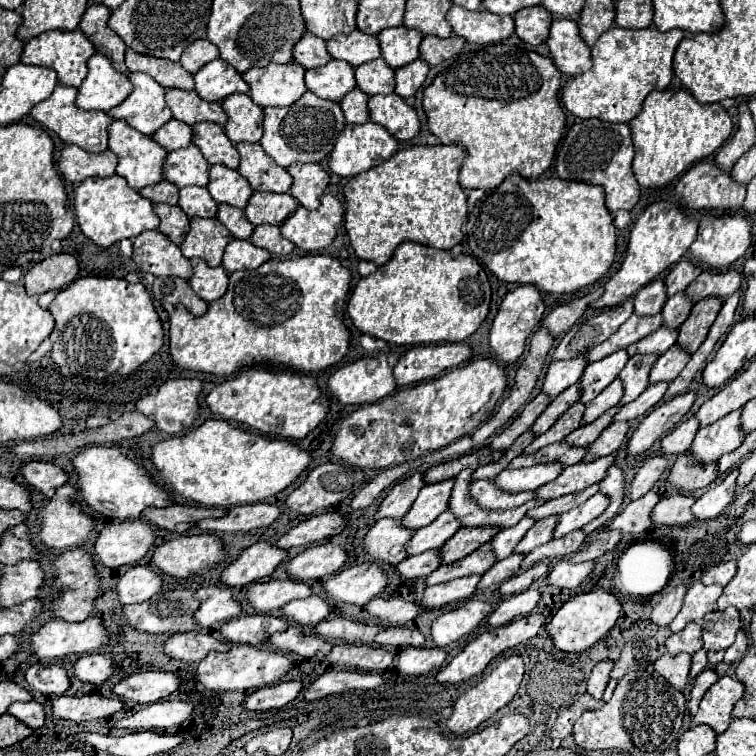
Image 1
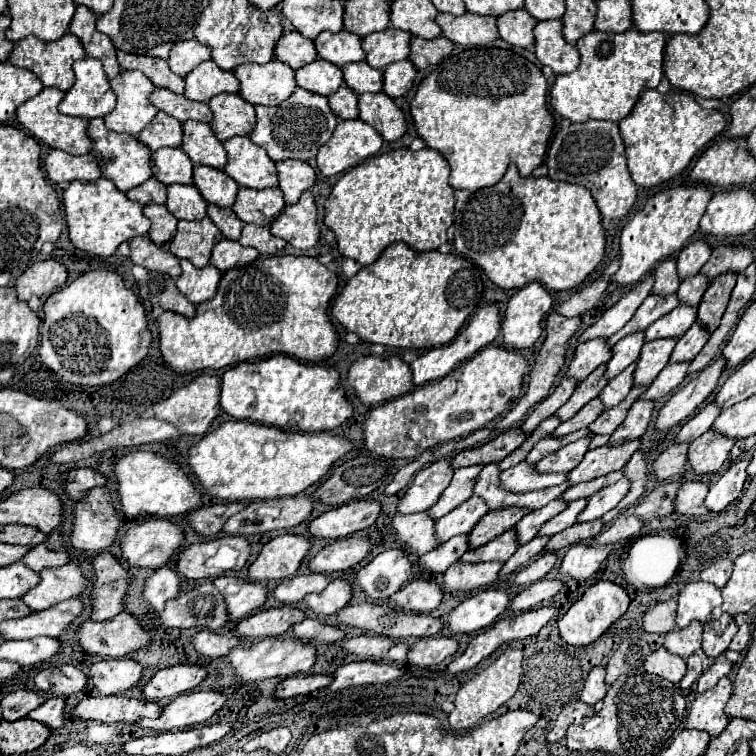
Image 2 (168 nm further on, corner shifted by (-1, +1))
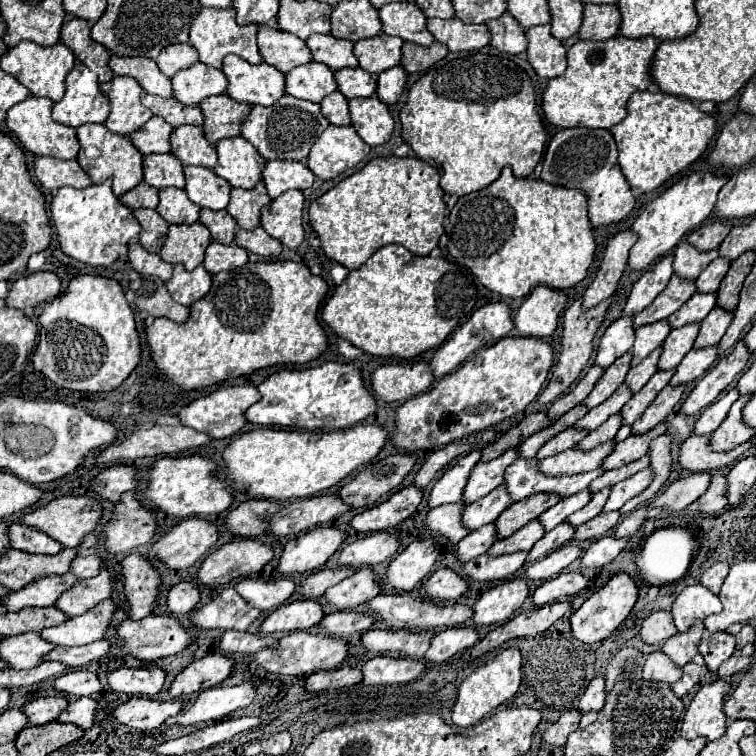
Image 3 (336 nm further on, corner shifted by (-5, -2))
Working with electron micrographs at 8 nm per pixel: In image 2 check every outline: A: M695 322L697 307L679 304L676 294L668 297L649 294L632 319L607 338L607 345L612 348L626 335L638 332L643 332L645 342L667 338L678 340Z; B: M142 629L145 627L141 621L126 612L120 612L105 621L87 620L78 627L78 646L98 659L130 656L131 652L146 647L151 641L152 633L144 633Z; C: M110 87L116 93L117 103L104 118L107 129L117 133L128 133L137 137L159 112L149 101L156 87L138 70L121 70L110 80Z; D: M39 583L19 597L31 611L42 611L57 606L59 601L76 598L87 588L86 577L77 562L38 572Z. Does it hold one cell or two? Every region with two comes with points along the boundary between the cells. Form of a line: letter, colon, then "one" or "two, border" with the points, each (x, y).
A: two, border (679, 304), (660, 317), (642, 331)
B: one
C: one
D: one

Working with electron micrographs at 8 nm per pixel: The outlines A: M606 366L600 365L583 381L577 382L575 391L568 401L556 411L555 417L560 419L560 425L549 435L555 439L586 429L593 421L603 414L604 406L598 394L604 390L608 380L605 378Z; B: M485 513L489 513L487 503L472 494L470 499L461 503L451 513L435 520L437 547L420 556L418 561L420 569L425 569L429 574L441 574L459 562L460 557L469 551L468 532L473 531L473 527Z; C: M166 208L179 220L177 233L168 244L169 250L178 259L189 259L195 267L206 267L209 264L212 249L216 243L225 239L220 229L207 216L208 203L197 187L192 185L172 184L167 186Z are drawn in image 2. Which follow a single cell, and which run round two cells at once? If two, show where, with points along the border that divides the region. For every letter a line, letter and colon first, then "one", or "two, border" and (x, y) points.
A: two, border (597, 398), (590, 399), (573, 415), (560, 422)
B: two, border (466, 534), (455, 534), (437, 544)
C: two, border (206, 216), (199, 219), (179, 220)

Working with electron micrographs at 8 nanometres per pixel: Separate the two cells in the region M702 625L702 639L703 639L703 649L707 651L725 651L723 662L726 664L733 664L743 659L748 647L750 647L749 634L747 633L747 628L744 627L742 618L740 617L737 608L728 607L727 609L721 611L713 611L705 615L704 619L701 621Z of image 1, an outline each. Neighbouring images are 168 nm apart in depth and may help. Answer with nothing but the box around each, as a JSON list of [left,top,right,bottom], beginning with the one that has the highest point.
[[701,607,744,651],[723,628,750,664]]

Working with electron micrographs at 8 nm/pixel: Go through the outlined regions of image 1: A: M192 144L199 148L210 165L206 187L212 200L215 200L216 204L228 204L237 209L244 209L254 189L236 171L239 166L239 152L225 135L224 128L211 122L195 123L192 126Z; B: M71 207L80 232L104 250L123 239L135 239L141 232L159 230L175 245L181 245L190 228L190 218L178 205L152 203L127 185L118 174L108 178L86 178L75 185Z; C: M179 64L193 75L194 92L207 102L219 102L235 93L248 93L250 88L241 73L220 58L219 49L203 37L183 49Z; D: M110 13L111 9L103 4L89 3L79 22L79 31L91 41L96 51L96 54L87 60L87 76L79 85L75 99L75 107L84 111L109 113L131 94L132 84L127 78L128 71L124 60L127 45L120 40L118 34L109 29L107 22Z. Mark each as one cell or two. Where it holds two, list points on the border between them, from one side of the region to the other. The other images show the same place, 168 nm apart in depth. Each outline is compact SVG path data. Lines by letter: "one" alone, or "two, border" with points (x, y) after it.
A: two, border (210, 165), (222, 164), (235, 170)
B: two, border (153, 203), (152, 209), (159, 220), (156, 229)
C: two, border (219, 58), (216, 57), (208, 61), (193, 75)
D: two, border (96, 52), (102, 53), (117, 71), (126, 74)

